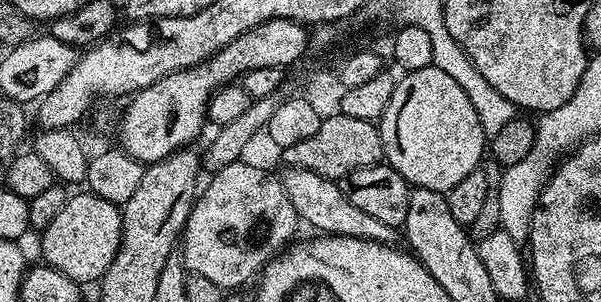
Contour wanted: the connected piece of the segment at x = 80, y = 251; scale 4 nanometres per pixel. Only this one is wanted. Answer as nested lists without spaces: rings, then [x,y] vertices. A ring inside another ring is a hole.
[[[89,192],[71,193],[64,208],[52,216],[52,220],[41,230],[42,254],[45,265],[64,272],[73,282],[97,283],[104,276],[108,264],[116,256],[122,239],[122,211],[108,200]]]

